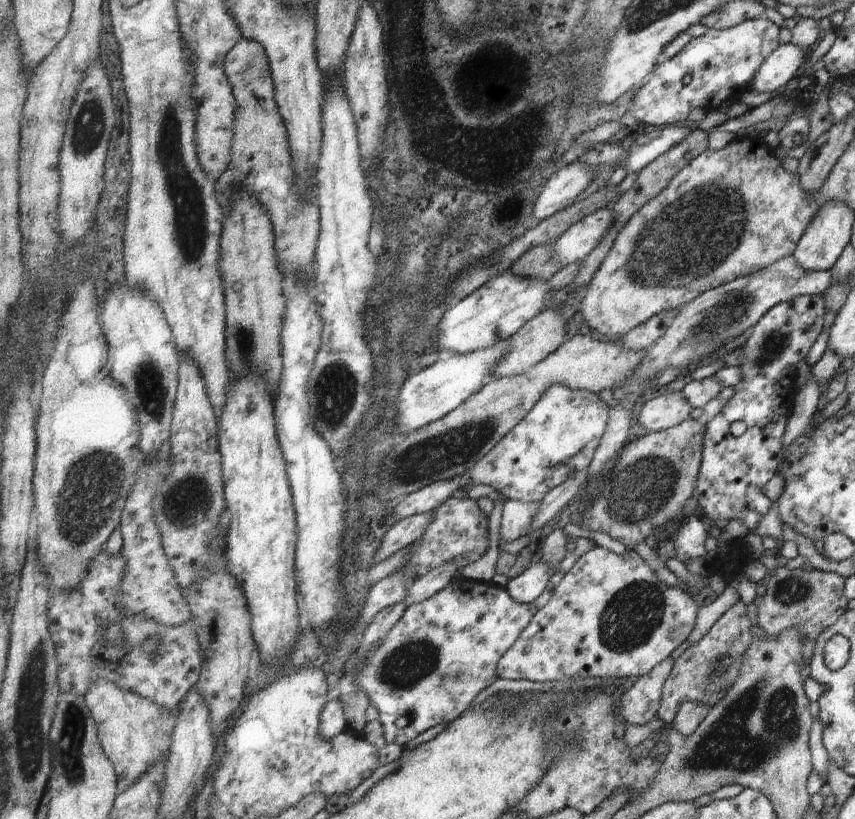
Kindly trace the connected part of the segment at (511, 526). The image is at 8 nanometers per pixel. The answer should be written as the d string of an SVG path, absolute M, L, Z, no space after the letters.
M507 500L502 512L500 541L509 542L528 534L533 518L539 510L540 503Z

